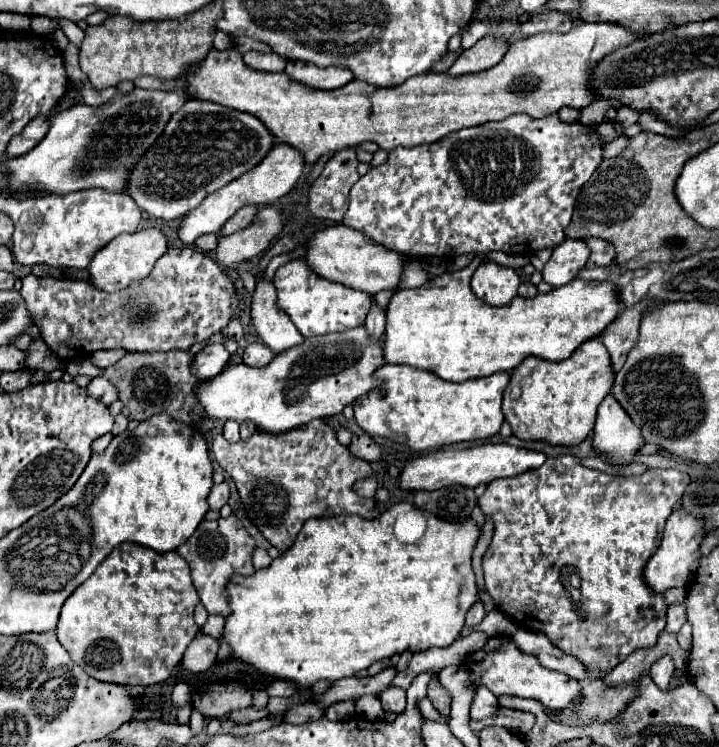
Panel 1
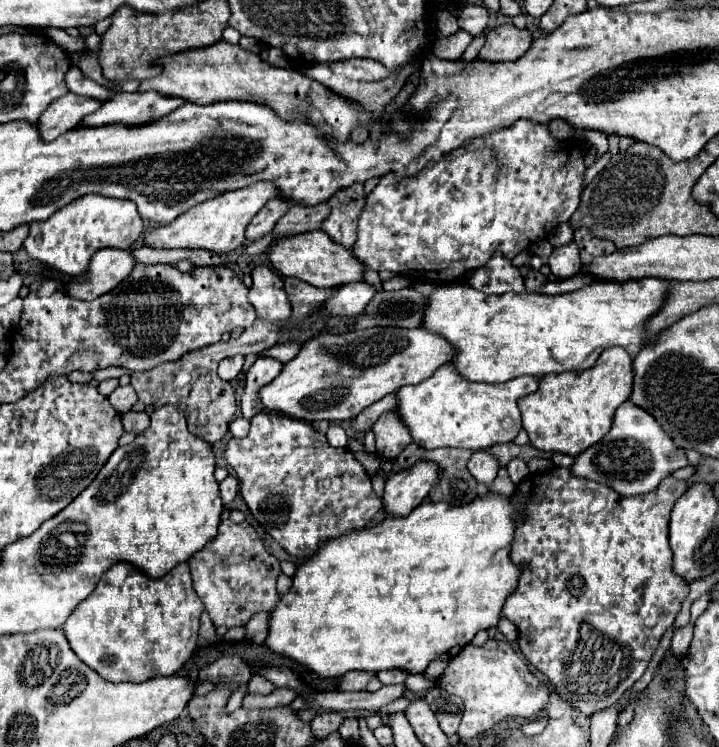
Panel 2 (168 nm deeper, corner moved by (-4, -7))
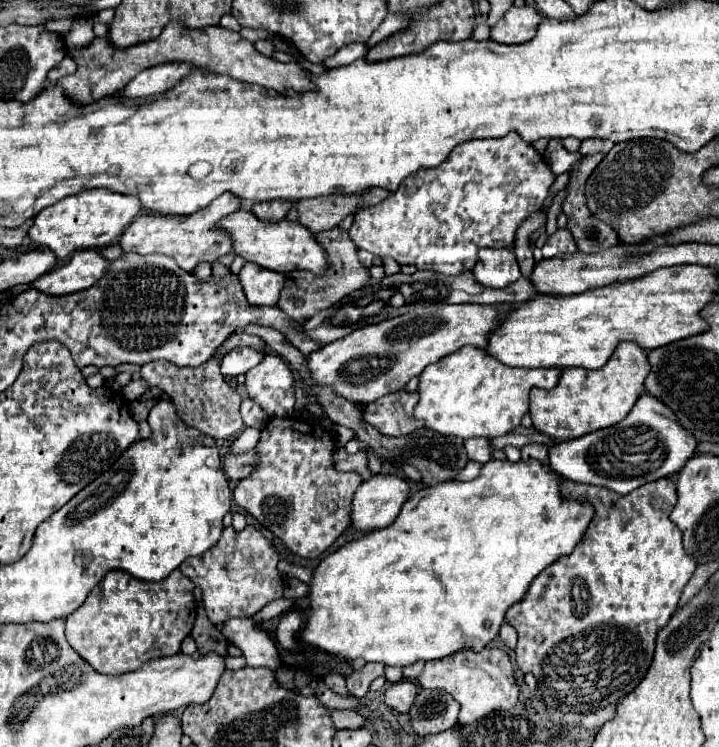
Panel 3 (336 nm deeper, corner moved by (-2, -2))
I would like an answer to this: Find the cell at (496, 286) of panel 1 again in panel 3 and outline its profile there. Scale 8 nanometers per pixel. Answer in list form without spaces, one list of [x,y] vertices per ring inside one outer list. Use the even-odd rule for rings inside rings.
[[[484,247],[478,253],[478,261],[474,267],[474,279],[482,287],[502,289],[502,287],[508,287],[510,283],[518,281],[520,277],[522,275],[520,275],[514,251]]]

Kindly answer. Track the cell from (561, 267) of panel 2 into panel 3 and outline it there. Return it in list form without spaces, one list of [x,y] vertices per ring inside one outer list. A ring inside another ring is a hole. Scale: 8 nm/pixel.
[[[558,229],[554,235],[550,235],[542,247],[542,255],[546,259],[558,255],[558,253],[574,253],[576,251],[576,243],[574,243],[574,237],[570,235],[568,229]]]

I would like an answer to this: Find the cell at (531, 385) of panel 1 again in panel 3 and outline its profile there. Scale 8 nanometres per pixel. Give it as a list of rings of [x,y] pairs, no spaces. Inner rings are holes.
[[[622,341],[604,367],[594,371],[568,367],[562,369],[560,381],[554,389],[546,391],[534,387],[530,391],[532,423],[540,433],[550,435],[558,441],[570,441],[574,437],[582,437],[604,427],[612,427],[620,423],[632,409],[634,401],[642,393],[648,371],[650,365],[646,359],[646,351],[634,343]]]

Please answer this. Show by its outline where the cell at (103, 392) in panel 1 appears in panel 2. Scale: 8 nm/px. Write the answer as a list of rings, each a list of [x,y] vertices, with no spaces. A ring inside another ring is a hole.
[[[118,386],[118,388],[110,394],[108,400],[110,400],[110,404],[112,404],[120,414],[124,414],[124,412],[132,410],[132,406],[134,406],[136,400],[138,400],[138,396],[136,396],[136,392],[134,392],[132,386]]]

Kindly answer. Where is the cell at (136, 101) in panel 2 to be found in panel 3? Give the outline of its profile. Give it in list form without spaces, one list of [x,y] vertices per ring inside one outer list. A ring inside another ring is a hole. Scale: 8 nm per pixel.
[[[166,63],[138,73],[122,91],[122,97],[156,97],[172,87],[176,87],[190,73],[190,65],[186,63]]]

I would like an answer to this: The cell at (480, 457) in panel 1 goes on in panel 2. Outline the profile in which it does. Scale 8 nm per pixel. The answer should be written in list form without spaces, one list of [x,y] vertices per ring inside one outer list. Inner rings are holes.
[[[418,462],[410,470],[392,474],[382,494],[384,512],[394,518],[408,516],[428,496],[436,480],[438,468],[430,462]]]

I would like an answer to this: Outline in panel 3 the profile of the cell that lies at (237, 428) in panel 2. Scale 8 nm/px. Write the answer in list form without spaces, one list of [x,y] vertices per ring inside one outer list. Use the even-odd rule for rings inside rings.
[[[244,399],[242,401],[242,407],[240,407],[240,413],[242,413],[242,421],[244,421],[244,427],[256,427],[256,429],[262,429],[268,421],[268,415],[250,399]]]

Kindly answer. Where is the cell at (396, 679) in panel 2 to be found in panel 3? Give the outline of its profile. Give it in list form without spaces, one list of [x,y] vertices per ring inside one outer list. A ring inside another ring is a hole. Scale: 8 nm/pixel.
[[[366,663],[366,667],[362,671],[354,671],[350,677],[346,677],[348,691],[354,697],[358,697],[358,693],[366,693],[368,685],[376,677],[384,677],[384,665],[382,663]]]

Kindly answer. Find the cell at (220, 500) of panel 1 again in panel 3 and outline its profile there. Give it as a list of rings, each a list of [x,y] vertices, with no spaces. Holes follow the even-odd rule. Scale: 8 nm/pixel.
[[[248,451],[248,453],[244,453],[244,455],[232,455],[232,453],[228,453],[226,457],[224,457],[224,467],[222,467],[222,471],[224,471],[224,475],[230,479],[230,481],[240,481],[240,479],[244,479],[246,475],[250,475],[250,471],[252,471],[252,467],[254,467],[254,463],[258,461],[258,457],[254,455],[254,451]]]

